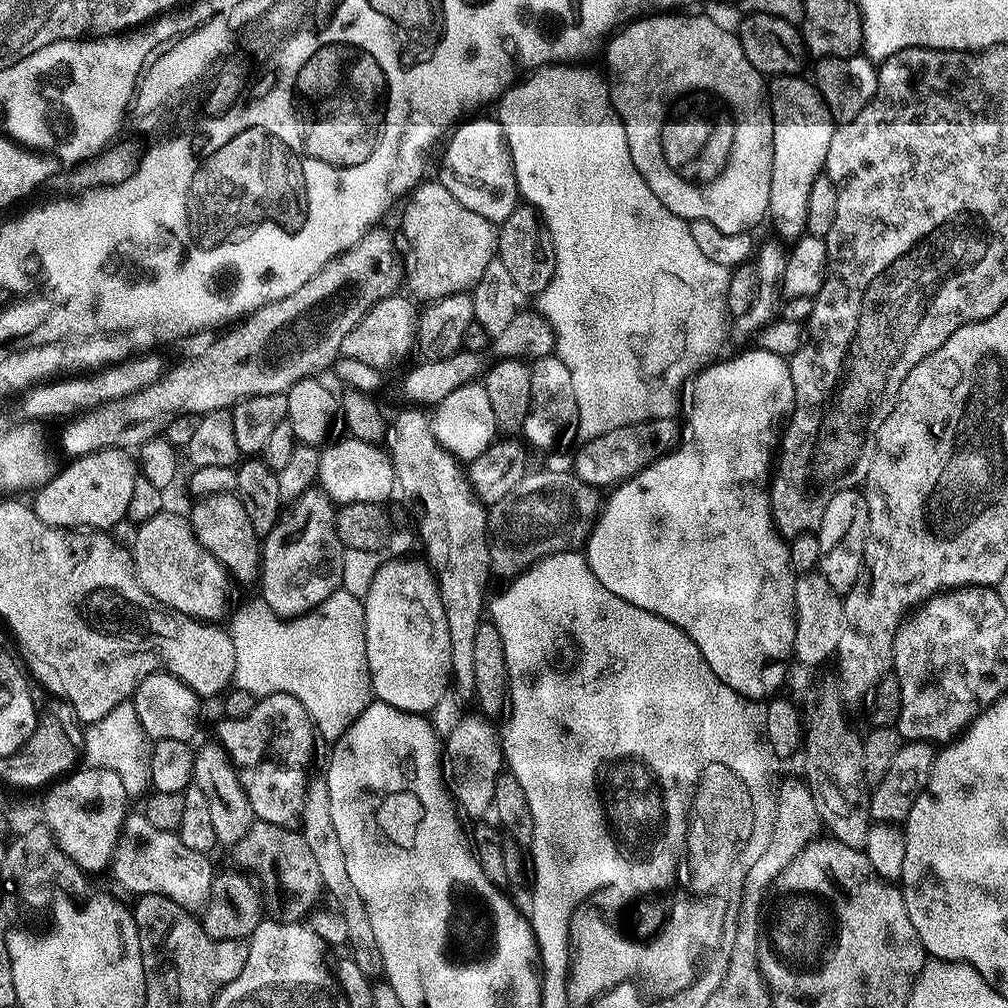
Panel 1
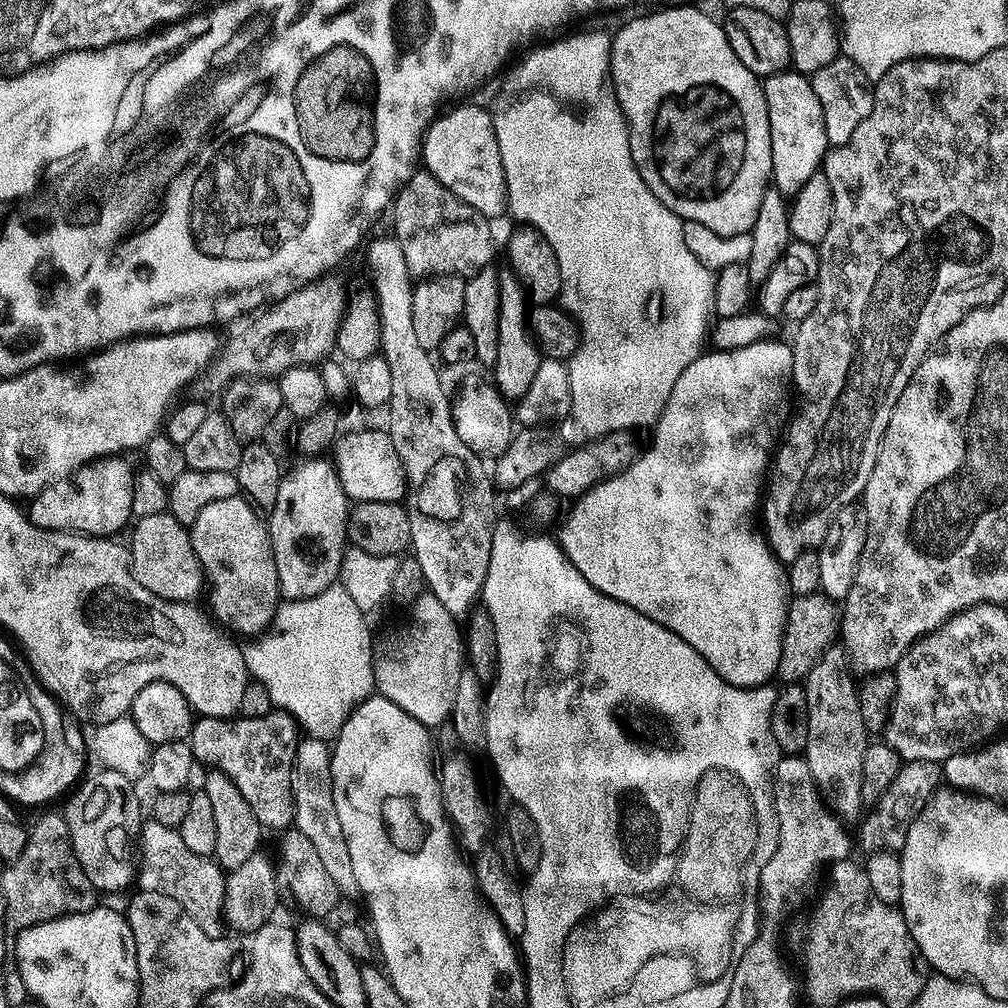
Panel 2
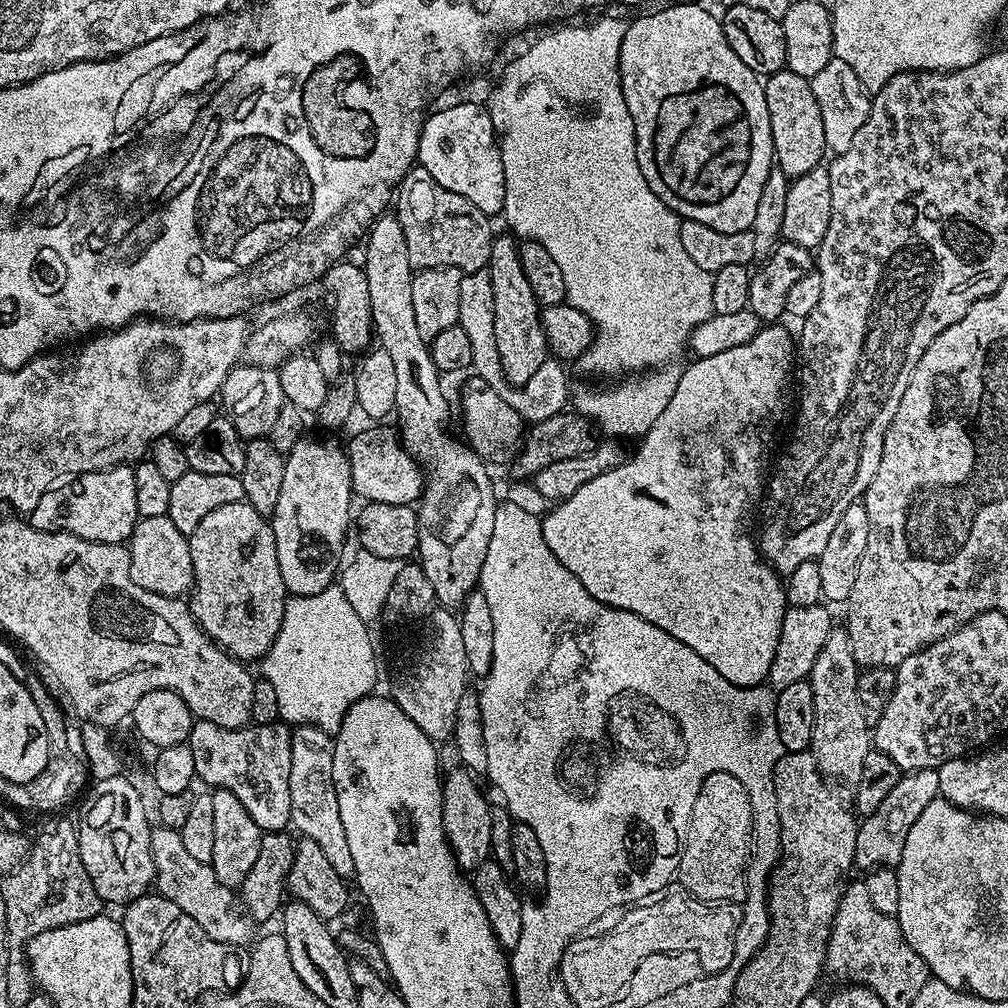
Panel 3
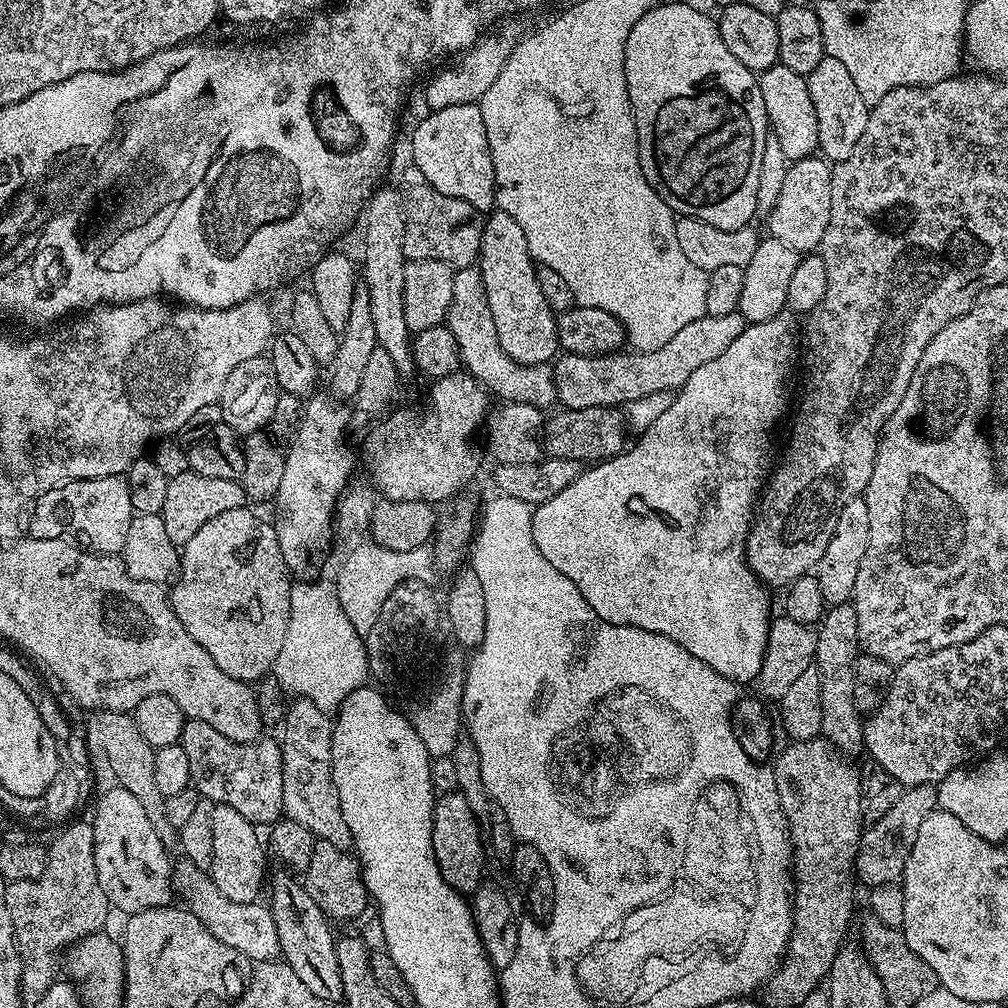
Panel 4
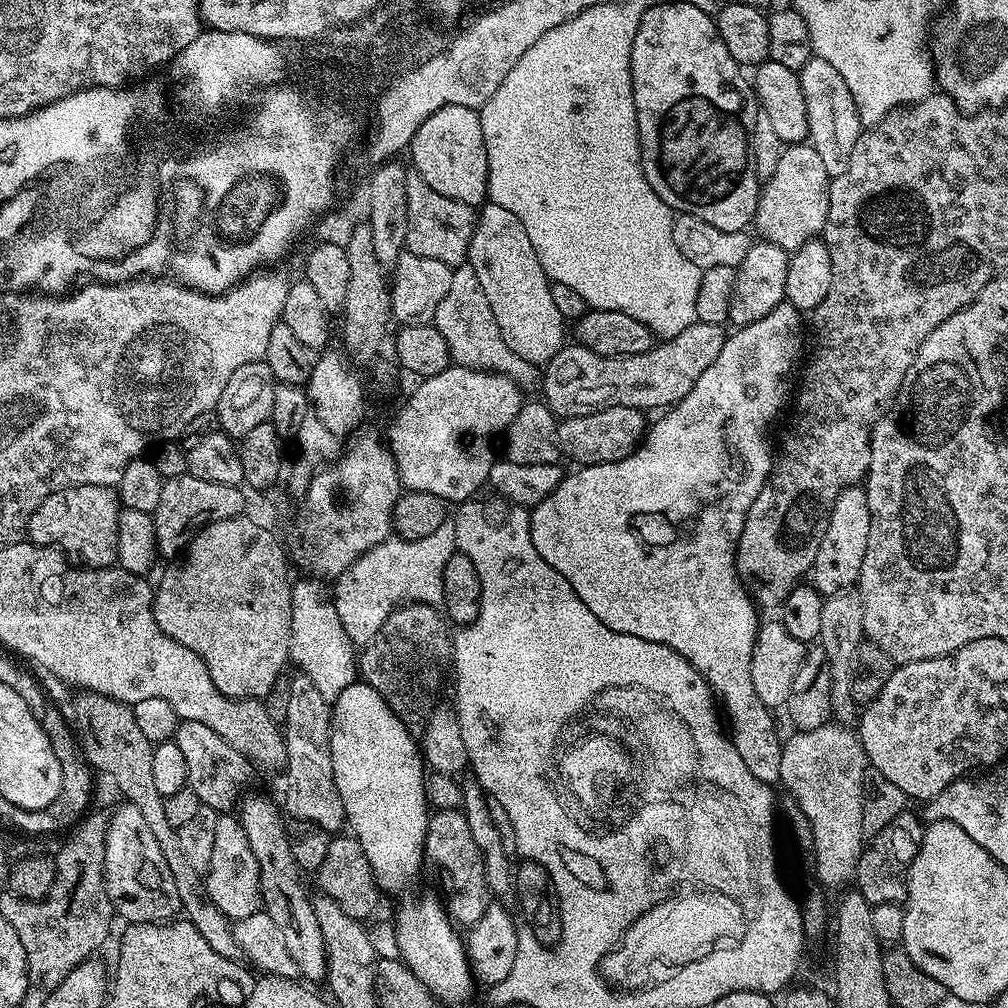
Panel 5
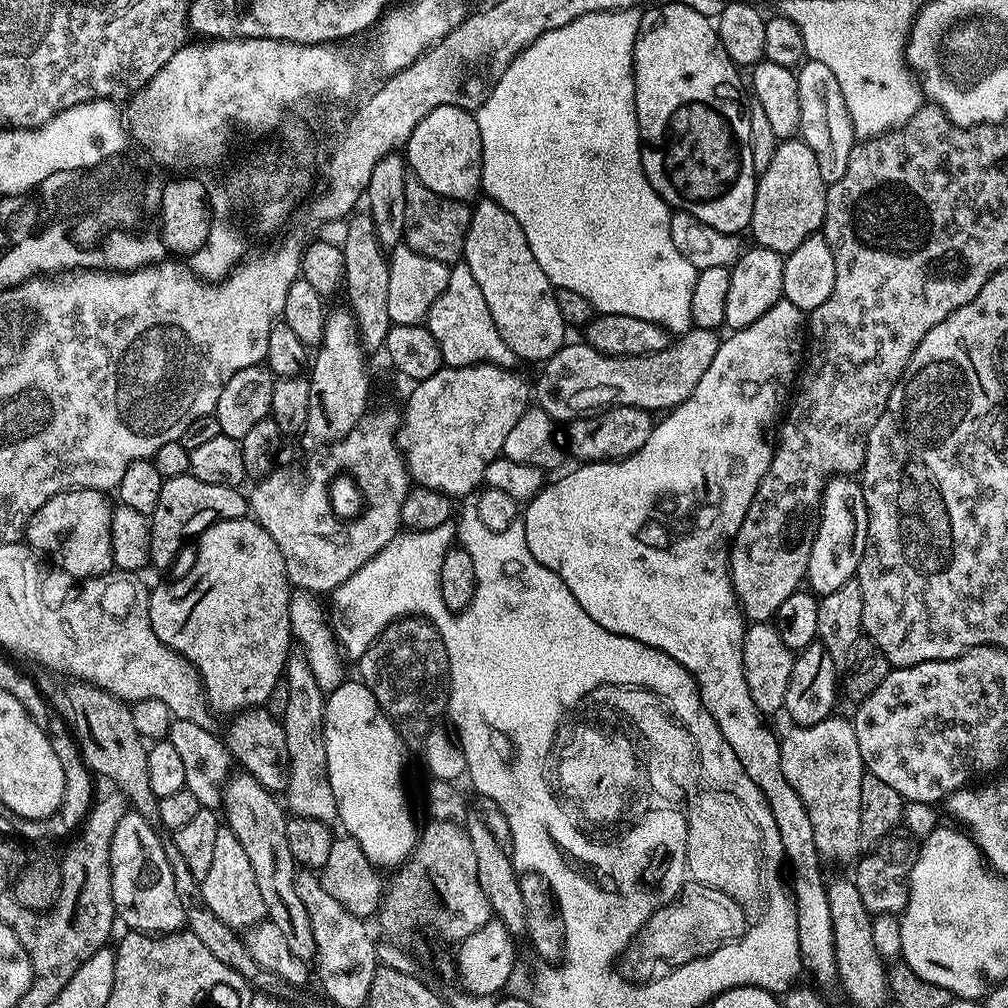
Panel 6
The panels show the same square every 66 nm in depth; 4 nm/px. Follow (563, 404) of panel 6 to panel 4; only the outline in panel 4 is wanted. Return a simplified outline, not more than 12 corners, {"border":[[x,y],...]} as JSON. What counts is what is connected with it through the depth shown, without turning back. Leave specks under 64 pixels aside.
{"border":[[697,314],[658,350],[561,355],[565,408],[675,393],[745,327]]}

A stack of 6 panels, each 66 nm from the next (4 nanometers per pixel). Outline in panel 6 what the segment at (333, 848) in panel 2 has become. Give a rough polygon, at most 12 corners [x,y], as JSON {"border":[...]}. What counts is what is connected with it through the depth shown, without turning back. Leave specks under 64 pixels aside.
{"border":[[289,655],[280,719],[291,756],[287,807],[337,819],[326,766],[325,689]]}

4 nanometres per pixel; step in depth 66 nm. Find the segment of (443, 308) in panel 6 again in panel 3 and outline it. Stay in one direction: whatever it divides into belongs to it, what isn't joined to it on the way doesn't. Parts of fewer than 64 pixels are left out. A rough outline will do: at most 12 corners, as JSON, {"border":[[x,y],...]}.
{"border":[[461,275],[458,323],[471,371],[529,425],[569,407],[563,363],[538,366],[519,386],[504,377],[494,342],[494,282]]}

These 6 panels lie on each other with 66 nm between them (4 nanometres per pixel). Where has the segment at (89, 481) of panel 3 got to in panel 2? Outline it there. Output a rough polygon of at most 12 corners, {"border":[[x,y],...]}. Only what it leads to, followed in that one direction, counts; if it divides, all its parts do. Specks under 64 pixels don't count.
{"border":[[93,460],[27,505],[49,532],[115,537],[129,527],[135,475]]}

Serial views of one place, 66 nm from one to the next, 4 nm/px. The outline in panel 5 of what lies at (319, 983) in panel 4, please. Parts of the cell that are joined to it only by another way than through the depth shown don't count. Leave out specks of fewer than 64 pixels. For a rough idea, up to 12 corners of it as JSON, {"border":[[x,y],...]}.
{"border":[[243,800],[263,911],[305,981],[328,974],[312,896],[279,807]]}

